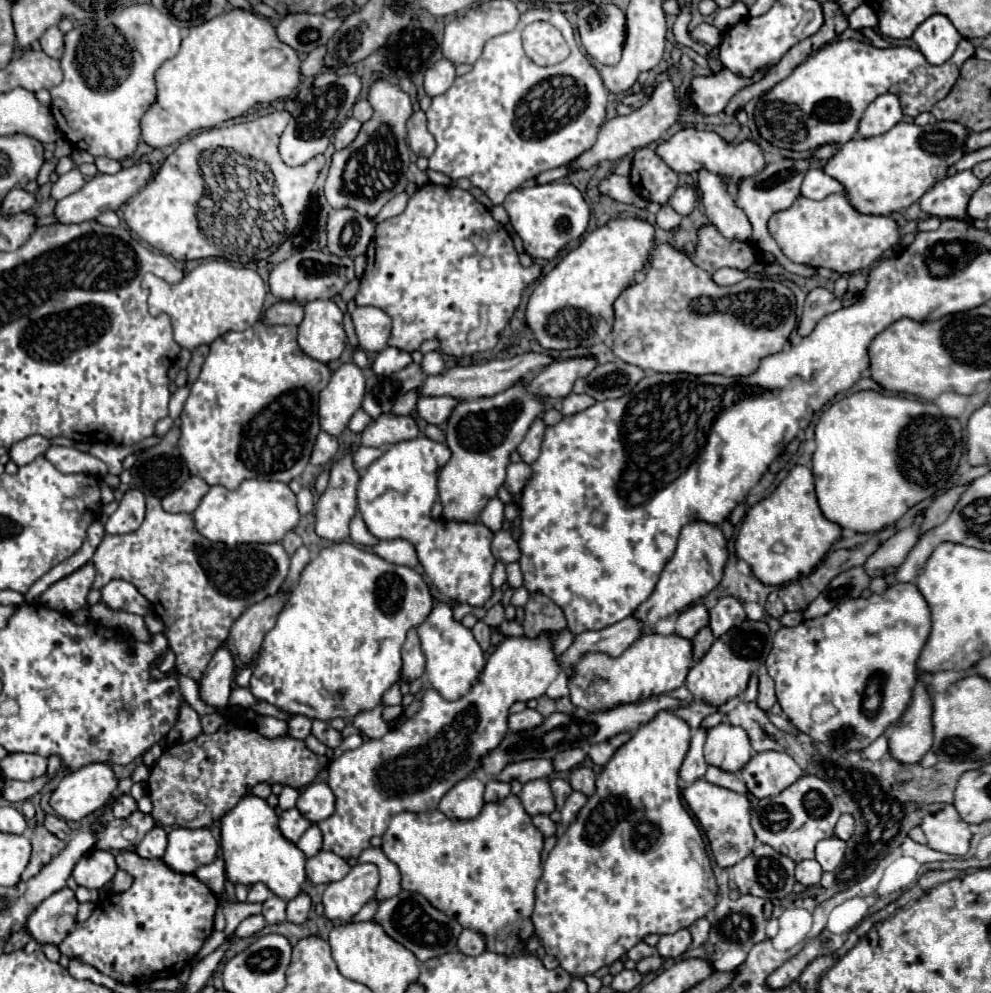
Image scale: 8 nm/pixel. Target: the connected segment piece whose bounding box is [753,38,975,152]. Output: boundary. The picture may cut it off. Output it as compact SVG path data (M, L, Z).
M963 38L945 64L933 66L919 50L909 46L881 50L857 40L839 40L811 54L791 76L765 92L755 104L753 118L759 134L783 150L807 152L829 142L845 144L857 132L865 108L885 92L893 92L901 98L901 108L907 116L915 118L921 112L929 112L951 92L963 62L973 54L973 42Z

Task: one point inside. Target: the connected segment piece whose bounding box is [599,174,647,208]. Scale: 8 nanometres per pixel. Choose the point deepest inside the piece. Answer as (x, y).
(618, 187)

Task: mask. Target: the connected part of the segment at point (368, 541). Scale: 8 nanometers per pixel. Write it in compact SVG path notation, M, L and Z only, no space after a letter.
M355 514L355 518L351 520L351 540L353 540L353 542L359 542L359 544L363 544L363 546L373 546L375 542L379 542L375 536L369 534L369 530L367 530L367 526L365 526L365 522L361 520L359 514Z

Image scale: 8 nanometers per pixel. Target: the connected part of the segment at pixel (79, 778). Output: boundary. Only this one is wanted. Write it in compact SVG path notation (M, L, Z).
M95 762L95 764L87 764L79 770L67 772L59 780L57 788L53 790L53 794L49 798L49 804L63 820L83 820L85 816L105 808L109 804L109 800L113 798L115 788L117 788L117 778L113 776L113 770L107 764Z

